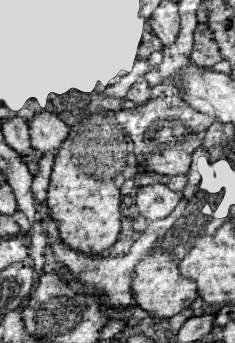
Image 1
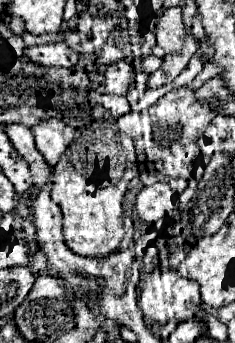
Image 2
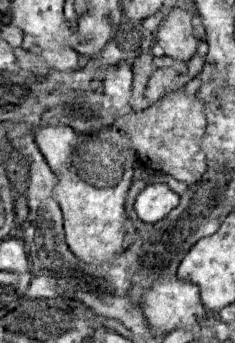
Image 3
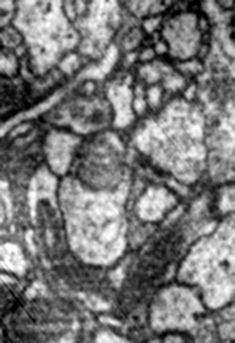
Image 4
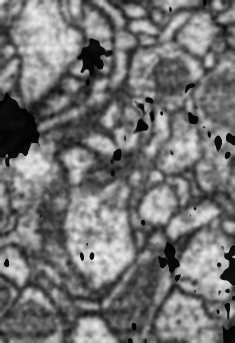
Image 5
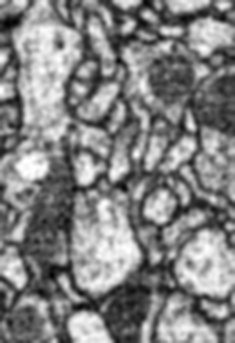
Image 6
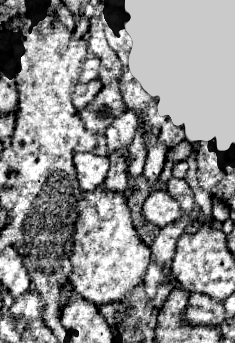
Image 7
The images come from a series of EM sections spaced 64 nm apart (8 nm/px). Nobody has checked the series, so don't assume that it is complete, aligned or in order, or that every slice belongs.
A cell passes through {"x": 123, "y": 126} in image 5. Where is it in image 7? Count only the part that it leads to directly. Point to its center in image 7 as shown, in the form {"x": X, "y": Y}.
{"x": 117, "y": 181}

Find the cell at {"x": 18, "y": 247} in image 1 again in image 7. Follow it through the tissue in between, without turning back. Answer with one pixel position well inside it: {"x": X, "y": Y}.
{"x": 9, "y": 267}

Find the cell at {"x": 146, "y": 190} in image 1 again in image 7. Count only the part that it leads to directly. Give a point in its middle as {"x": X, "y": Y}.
{"x": 160, "y": 209}

